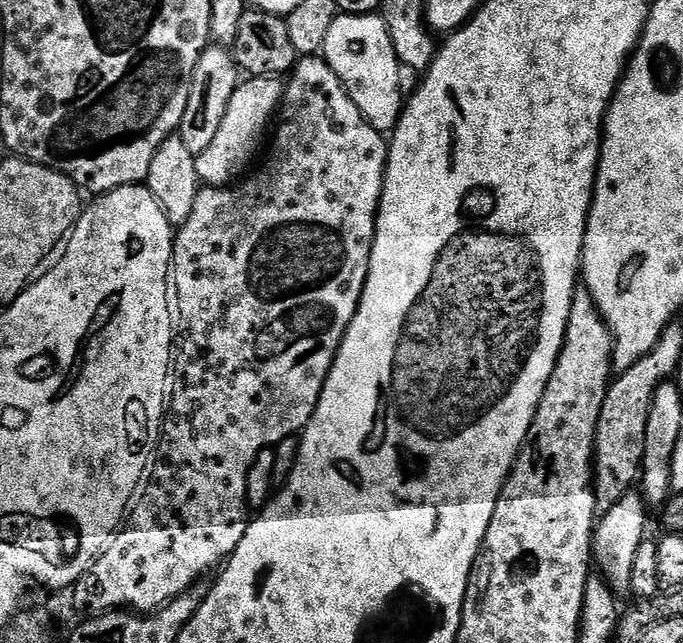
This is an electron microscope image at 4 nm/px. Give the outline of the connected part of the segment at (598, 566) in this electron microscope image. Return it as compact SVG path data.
M639 491L627 492L610 510L606 510L596 521L592 532L592 558L597 573L603 576L610 590L617 598L632 596L634 561L638 555L638 546L646 539L644 532L648 528L649 505Z

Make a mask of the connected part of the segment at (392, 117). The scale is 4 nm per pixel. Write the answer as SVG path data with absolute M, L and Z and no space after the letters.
M337 15L334 26L330 26L330 34L326 34L322 56L328 61L334 74L338 74L354 106L358 106L370 126L374 126L382 134L395 132L406 96L400 93L401 57L394 50L394 42L390 38L383 15Z

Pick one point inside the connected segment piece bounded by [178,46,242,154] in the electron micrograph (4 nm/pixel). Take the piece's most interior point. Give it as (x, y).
(215, 78)

